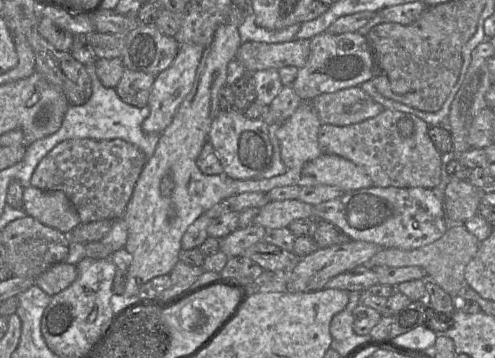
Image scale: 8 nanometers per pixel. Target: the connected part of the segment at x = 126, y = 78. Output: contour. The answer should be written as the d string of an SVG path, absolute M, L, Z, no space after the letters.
M125 68L123 76L115 87L119 98L134 107L148 106L151 87L156 76Z

